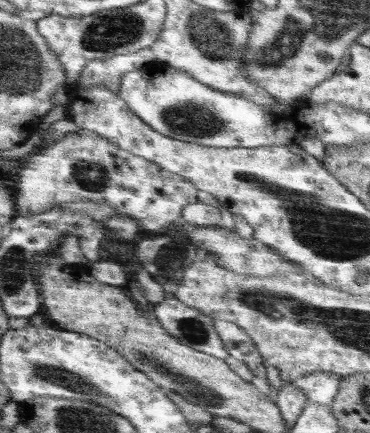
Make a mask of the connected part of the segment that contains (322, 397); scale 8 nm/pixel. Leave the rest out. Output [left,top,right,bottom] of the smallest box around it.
[291,371,341,406]

